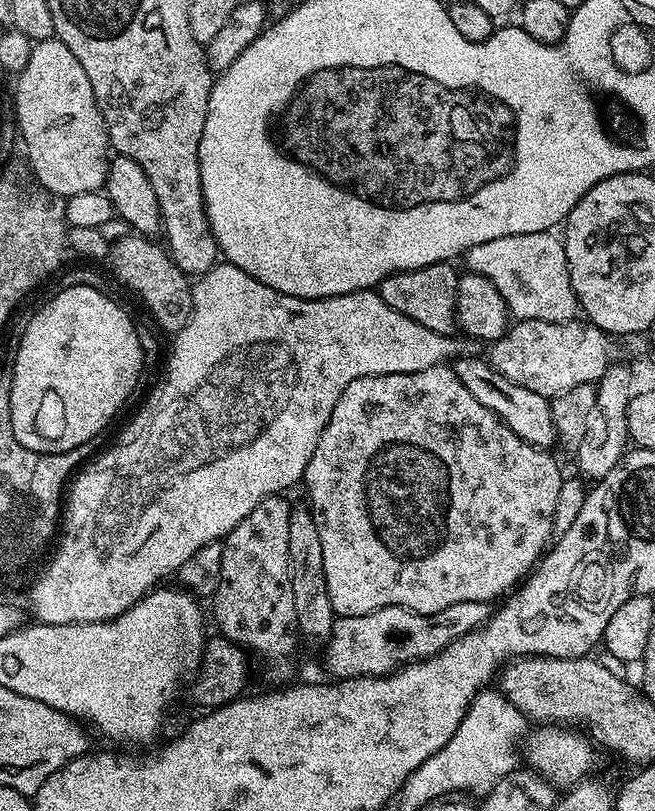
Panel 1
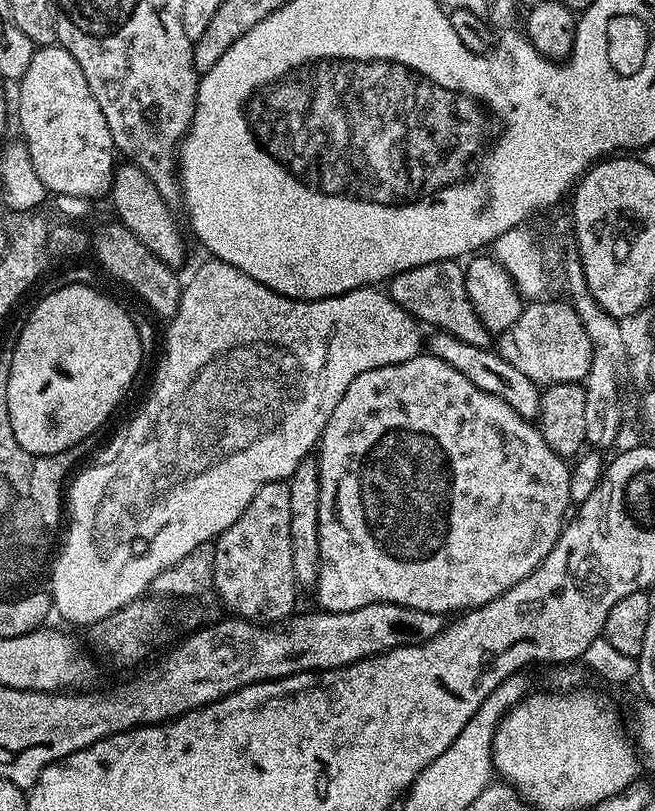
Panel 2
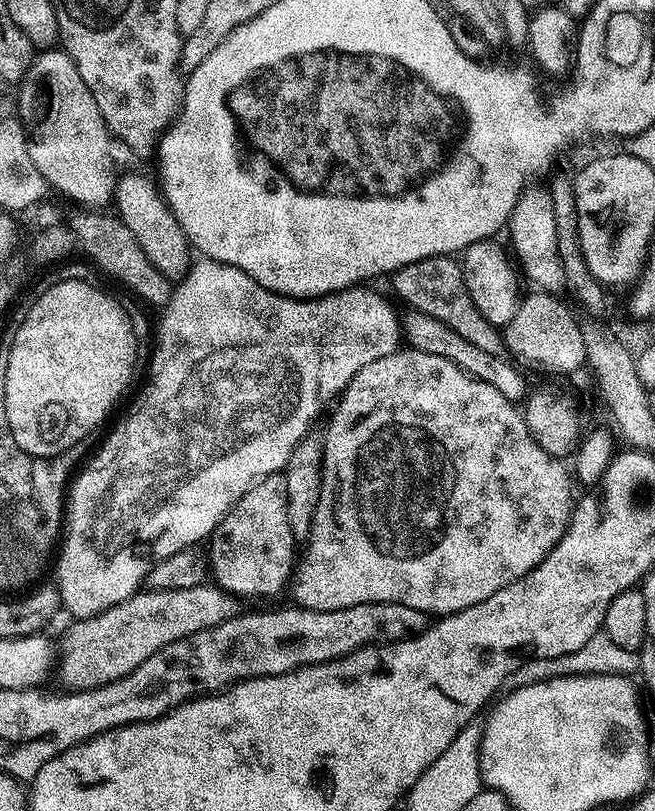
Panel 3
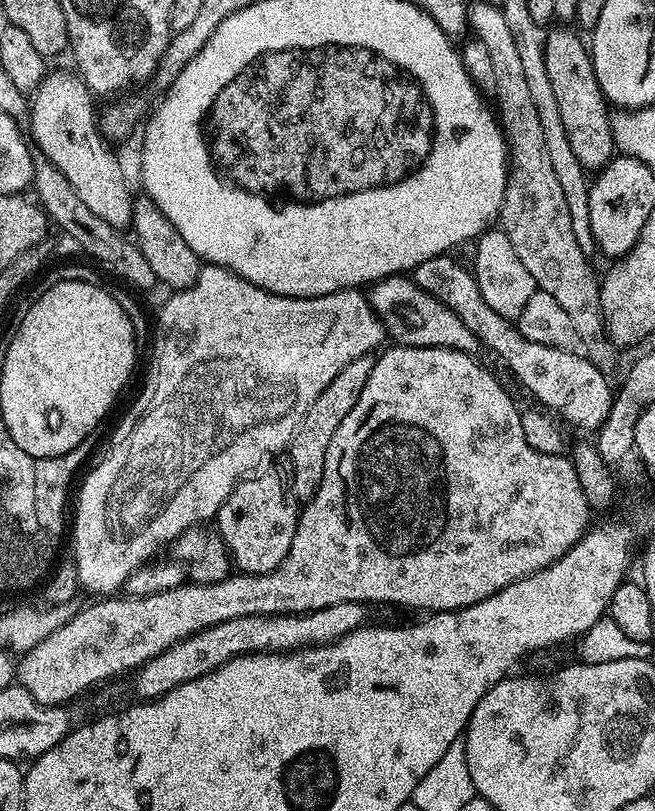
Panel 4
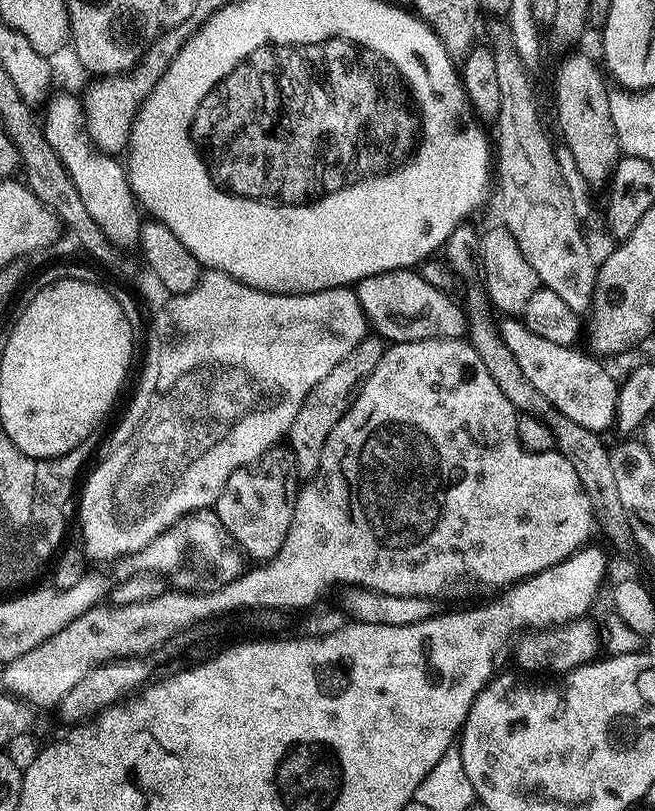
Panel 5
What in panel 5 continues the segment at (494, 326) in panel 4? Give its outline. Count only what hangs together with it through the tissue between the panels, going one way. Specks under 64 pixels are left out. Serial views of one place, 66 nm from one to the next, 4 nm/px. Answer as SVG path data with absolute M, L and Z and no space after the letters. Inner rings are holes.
M519 319L505 320L508 321L503 321L500 333L506 346L510 346L510 354L514 354L518 366L522 366L522 374L526 374L530 384L562 414L574 418L574 422L578 422L580 426L586 426L586 430L607 433L607 428L611 424L613 427L618 420L618 380L600 365L603 363L587 351L579 352L579 347L549 342L547 338L541 338L524 327Z

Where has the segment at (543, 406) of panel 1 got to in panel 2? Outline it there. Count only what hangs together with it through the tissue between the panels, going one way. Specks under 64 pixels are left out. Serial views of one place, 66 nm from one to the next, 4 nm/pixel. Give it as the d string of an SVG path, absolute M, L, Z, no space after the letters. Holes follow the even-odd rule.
M436 330L431 335L433 336L429 340L427 337L426 340L426 348L431 355L442 358L442 362L454 366L454 370L466 374L466 378L470 378L474 386L502 398L502 402L506 402L510 410L514 410L520 416L539 417L541 389L533 380L526 378L522 370L514 370L514 366L510 366L510 362L506 362L506 358L502 358L499 351L470 346L470 342L462 342L462 338L454 338L454 334L449 332Z

